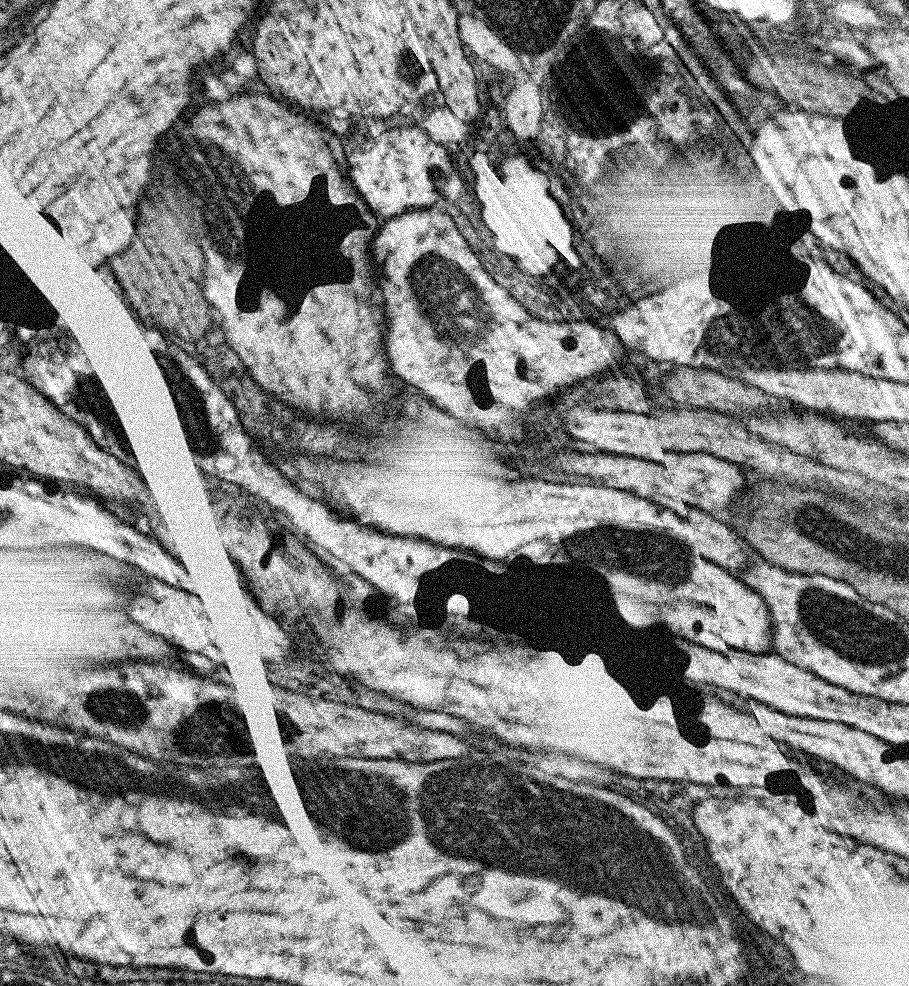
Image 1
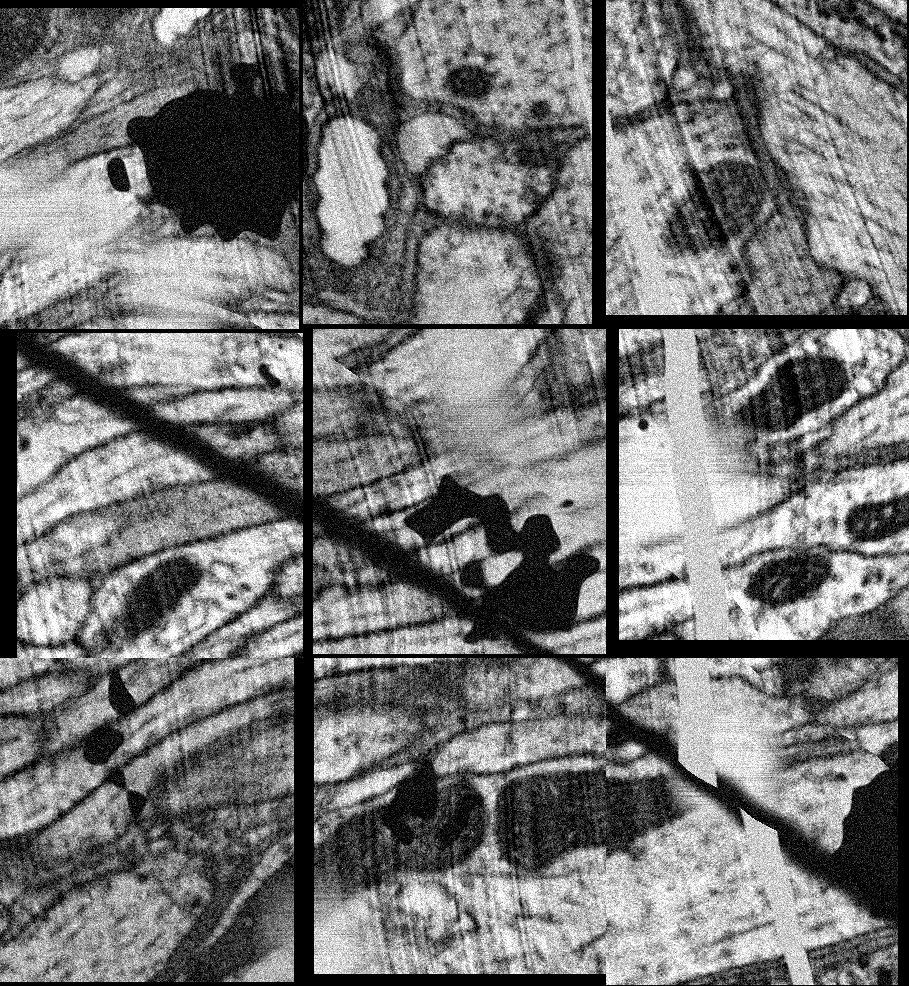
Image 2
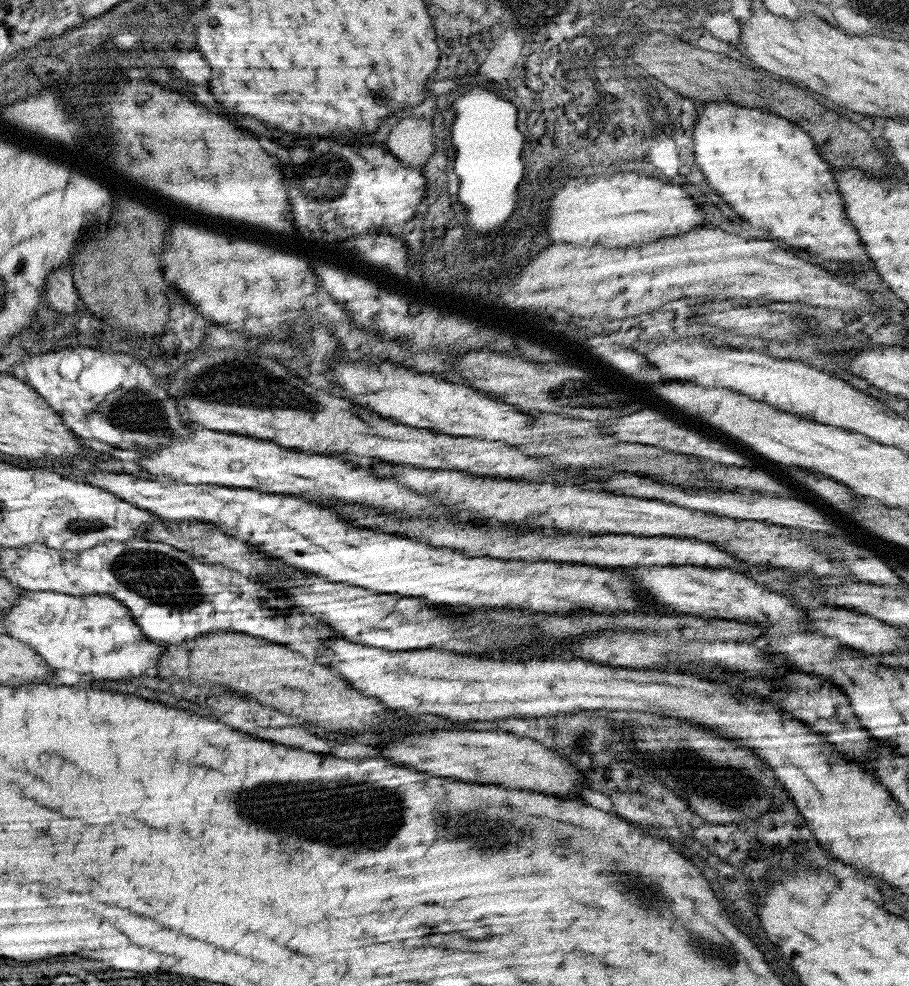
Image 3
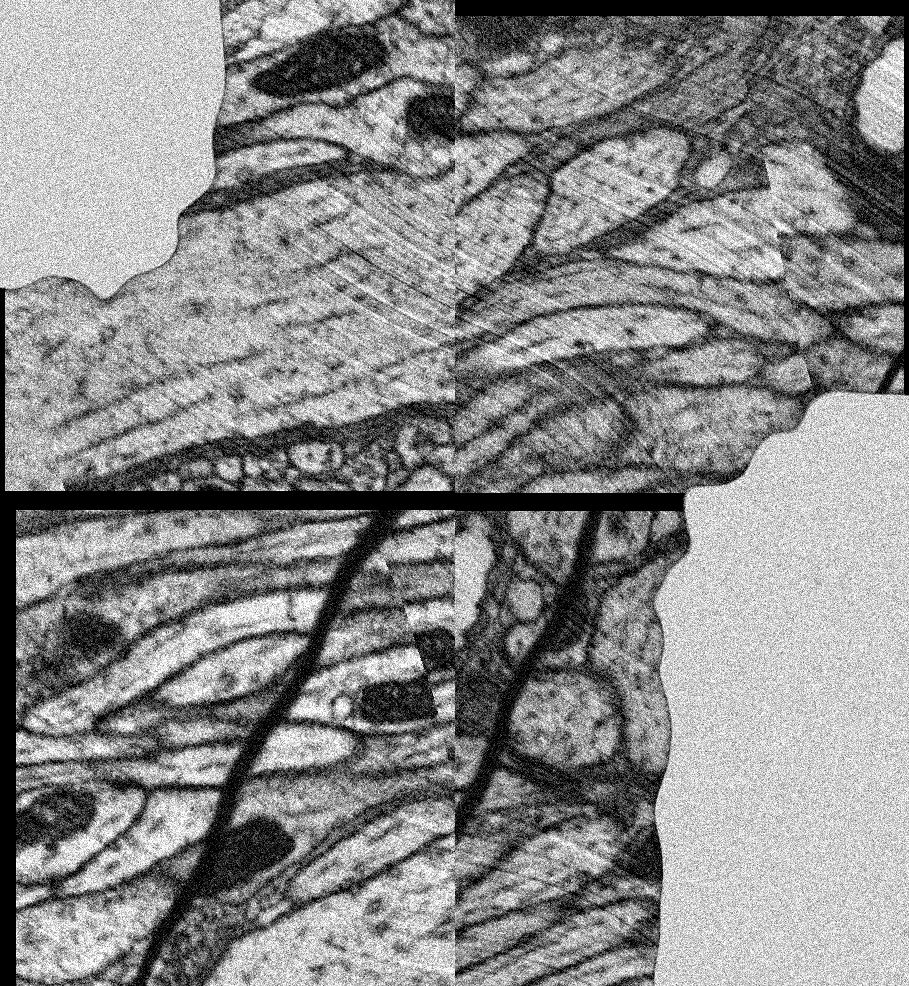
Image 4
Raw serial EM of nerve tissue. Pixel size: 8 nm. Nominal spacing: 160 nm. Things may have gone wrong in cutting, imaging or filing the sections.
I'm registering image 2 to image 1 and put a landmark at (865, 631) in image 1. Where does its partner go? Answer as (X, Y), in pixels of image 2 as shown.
(116, 608)

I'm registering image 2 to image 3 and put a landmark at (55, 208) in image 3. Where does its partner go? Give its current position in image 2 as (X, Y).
(878, 225)

